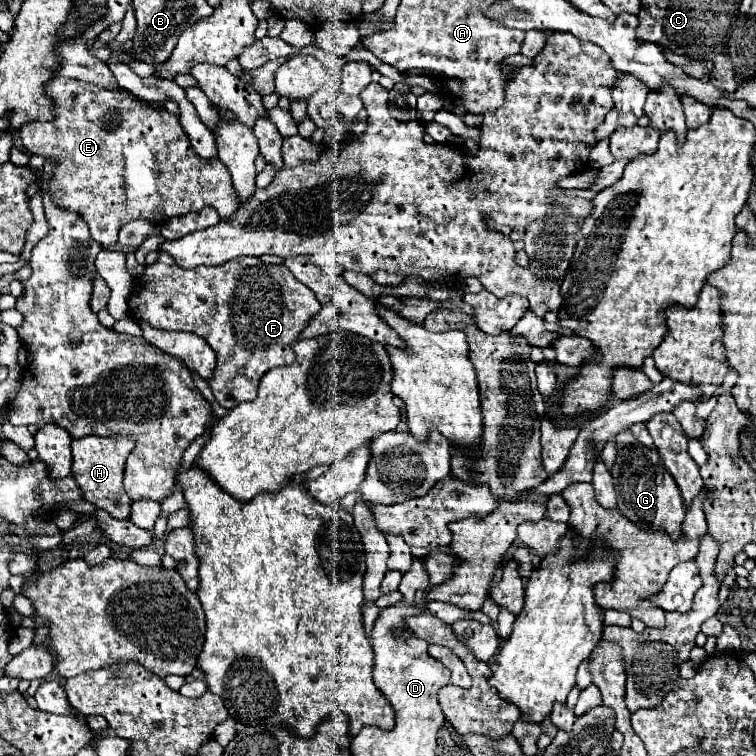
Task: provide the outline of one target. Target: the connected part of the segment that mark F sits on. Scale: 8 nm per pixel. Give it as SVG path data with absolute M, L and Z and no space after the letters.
M158 252L158 260L144 268L144 276L136 282L128 306L136 320L144 320L150 326L164 330L192 332L210 344L210 348L216 352L216 368L208 384L216 402L228 410L240 402L256 398L258 382L266 370L294 362L290 344L298 340L298 334L308 324L310 316L320 310L320 302L312 290L300 284L284 264L264 264L260 258L244 256L218 266L184 270L170 260L170 256L164 256L164 252Z

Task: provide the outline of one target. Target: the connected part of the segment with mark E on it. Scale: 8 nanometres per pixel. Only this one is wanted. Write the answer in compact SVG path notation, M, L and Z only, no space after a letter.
M50 78L46 82L46 94L54 102L54 120L26 122L20 128L22 144L28 152L58 160L58 170L50 182L54 202L58 200L58 206L78 212L86 220L92 238L104 248L118 244L120 228L136 218L164 224L168 218L212 206L220 214L220 220L228 220L238 210L238 196L234 196L230 172L226 172L222 160L202 160L196 154L178 114L172 114L166 108L154 108L154 102L146 102L124 88L118 88L118 92L106 92L106 88L74 78Z

